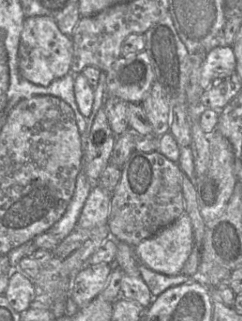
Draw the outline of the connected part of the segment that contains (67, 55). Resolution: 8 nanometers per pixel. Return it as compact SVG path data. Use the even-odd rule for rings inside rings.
M49 16L25 18L18 48L18 69L22 78L36 85L48 86L71 72L72 58L72 39L60 31L55 19Z

